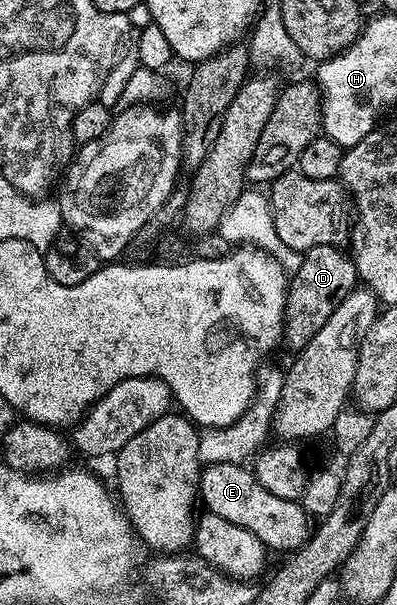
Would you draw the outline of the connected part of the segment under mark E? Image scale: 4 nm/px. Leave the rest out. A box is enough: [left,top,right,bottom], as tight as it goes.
[198,464,312,554]

